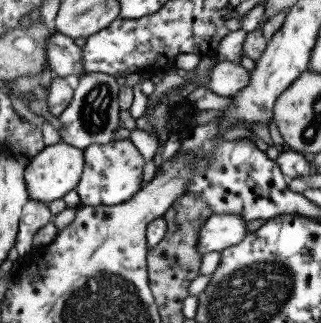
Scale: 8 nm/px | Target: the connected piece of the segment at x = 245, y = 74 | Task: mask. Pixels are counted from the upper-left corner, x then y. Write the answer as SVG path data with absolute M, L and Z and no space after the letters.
M219 61L202 86L218 96L231 98L246 86L250 73L252 70L244 68L239 61Z

